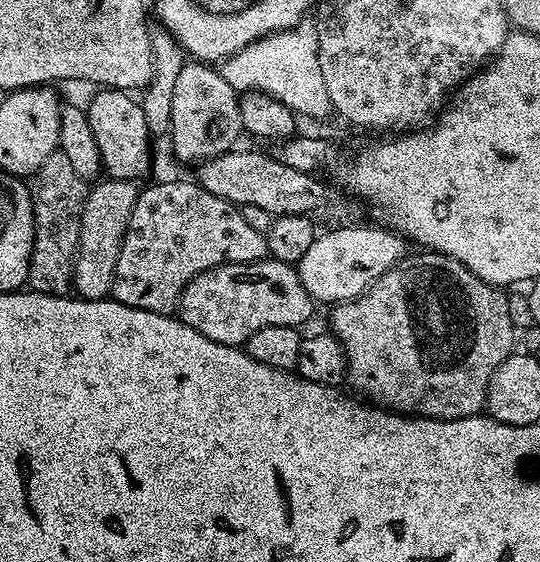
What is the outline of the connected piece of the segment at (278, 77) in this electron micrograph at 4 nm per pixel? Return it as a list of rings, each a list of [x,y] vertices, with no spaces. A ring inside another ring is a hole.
[[[305,20],[289,30],[279,30],[276,34],[259,38],[234,56],[224,59],[218,69],[237,92],[268,94],[275,102],[289,106],[297,115],[324,118],[333,113],[319,67],[318,32],[311,21]]]

